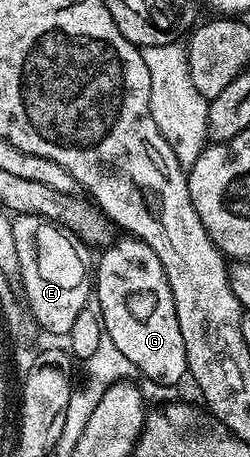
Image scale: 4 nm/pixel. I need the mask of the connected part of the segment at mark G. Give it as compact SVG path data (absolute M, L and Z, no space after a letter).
M119 237L110 247L102 252L99 268L93 271L93 295L99 298L99 315L103 318L103 327L107 330L106 338L129 361L133 361L136 372L140 376L152 379L155 383L179 383L188 374L185 357L185 341L181 337L181 325L177 325L177 309L173 301L173 293L169 289L169 281L165 277L165 269L161 269L161 261L157 261L157 253L149 249L142 241L134 237Z

